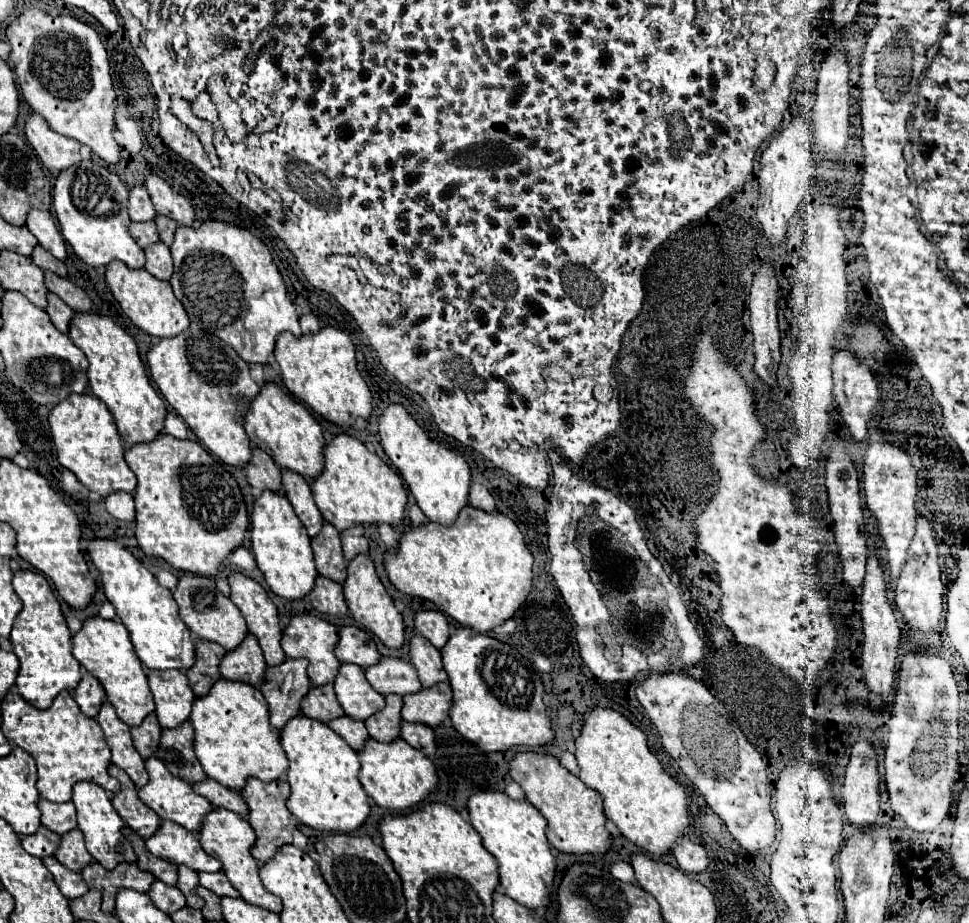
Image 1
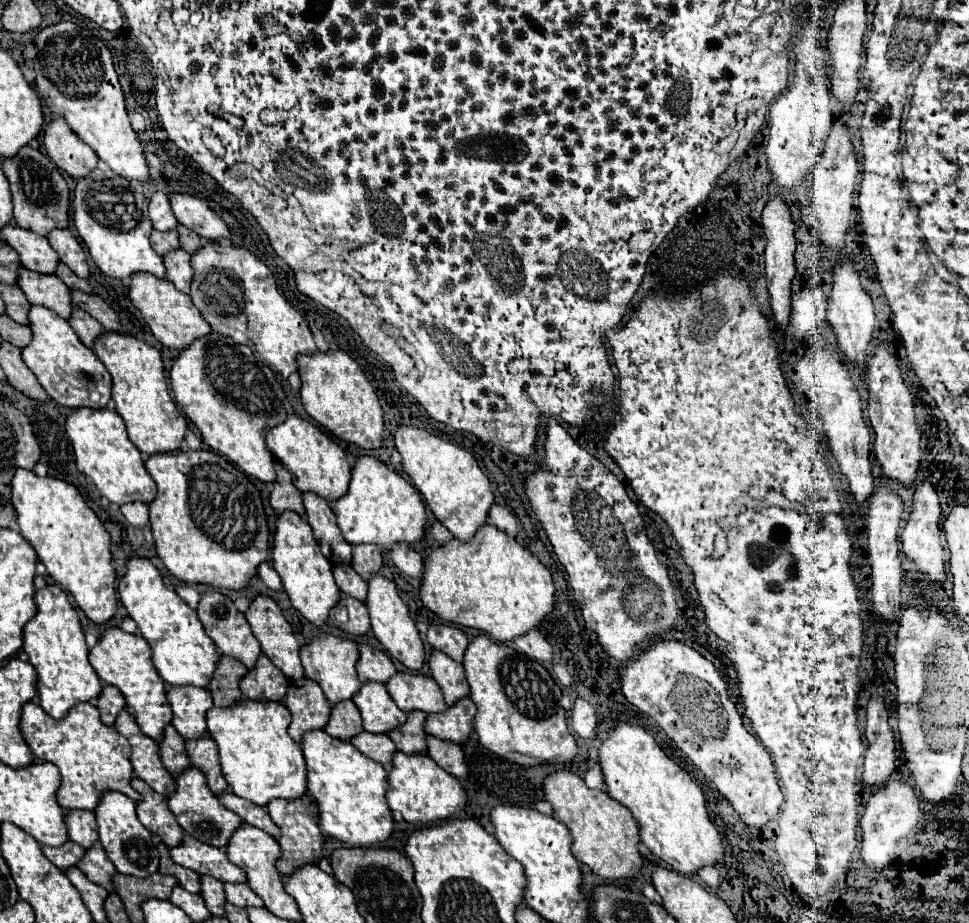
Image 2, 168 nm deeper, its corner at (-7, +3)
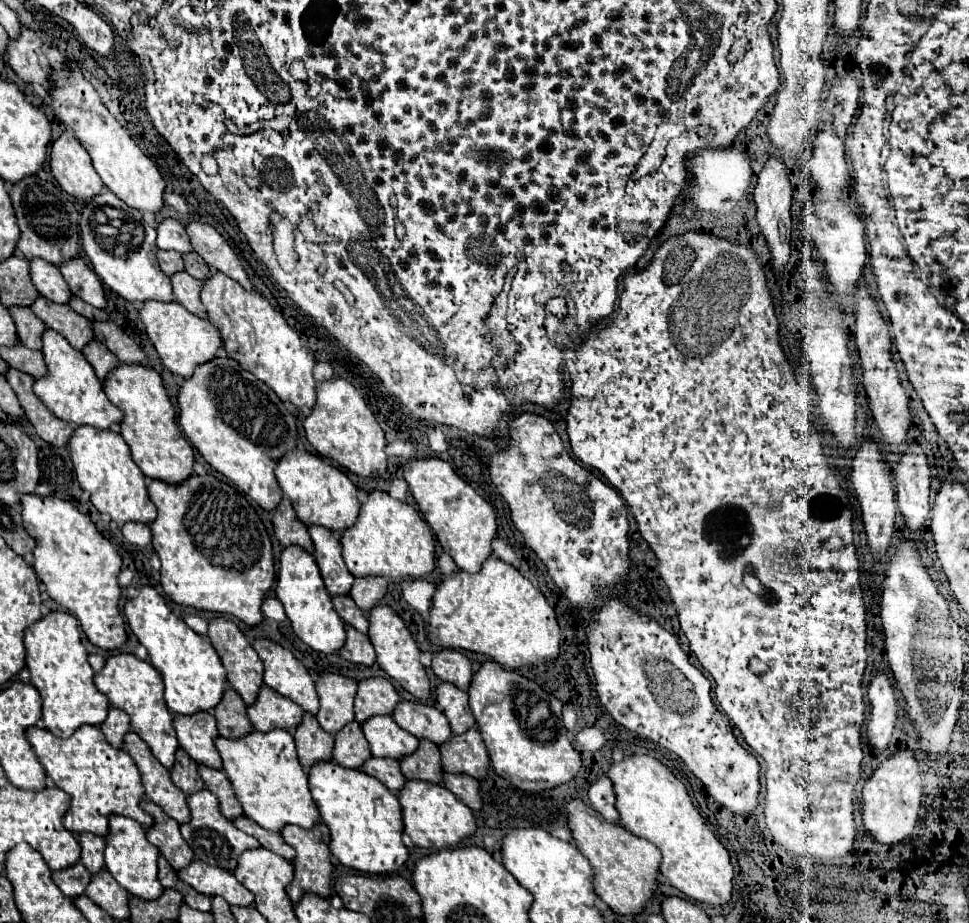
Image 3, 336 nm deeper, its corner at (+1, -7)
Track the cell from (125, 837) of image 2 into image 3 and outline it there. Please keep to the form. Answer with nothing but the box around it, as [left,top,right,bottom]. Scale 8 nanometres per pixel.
[105,814,163,900]

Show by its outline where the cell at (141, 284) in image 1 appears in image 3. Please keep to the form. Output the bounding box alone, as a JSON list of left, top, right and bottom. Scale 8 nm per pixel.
[139,300,223,378]

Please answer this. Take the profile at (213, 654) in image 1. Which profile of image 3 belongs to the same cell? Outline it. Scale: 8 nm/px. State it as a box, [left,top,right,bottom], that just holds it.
[213,688,253,738]

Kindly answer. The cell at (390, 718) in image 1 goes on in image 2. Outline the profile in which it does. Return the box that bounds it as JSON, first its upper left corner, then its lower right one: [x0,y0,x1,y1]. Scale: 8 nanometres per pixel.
[389,712,427,754]

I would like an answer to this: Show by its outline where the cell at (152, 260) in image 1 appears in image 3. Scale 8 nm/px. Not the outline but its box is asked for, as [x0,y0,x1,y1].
[169,272,205,318]

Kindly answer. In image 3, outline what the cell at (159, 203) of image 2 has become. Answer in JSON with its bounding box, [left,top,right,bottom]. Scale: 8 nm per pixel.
[157,218,191,252]

